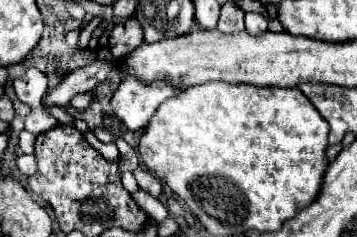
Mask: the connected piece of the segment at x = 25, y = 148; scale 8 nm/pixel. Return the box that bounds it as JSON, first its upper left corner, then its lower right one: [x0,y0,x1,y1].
[20,131,36,154]

